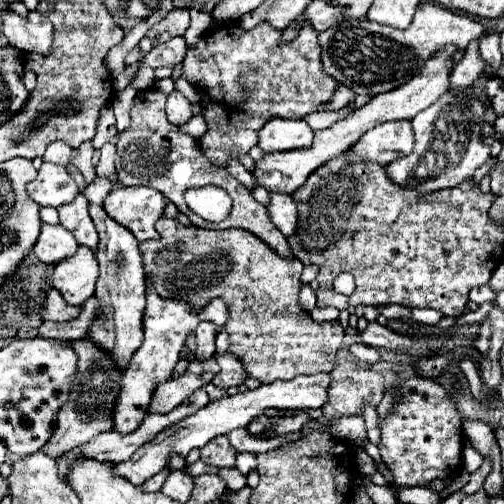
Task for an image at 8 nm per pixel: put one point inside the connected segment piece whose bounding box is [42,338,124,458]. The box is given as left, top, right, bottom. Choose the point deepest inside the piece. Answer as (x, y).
(88, 411)

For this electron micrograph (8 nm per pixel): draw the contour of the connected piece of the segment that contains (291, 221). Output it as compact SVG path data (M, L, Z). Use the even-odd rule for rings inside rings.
M272 194L268 212L272 216L272 222L284 236L292 236L296 232L298 224L298 204L292 198L292 194Z

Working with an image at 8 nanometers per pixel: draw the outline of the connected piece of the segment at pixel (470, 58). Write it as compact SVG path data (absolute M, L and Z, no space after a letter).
M472 41L470 46L466 48L464 60L460 60L460 64L456 64L456 68L450 74L450 88L468 88L474 84L476 78L480 78L484 72L482 64L480 64L479 41Z

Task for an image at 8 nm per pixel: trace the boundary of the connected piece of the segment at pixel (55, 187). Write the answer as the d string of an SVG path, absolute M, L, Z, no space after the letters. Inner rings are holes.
M42 164L36 180L28 184L28 196L40 206L62 206L78 196L78 184L66 166Z

